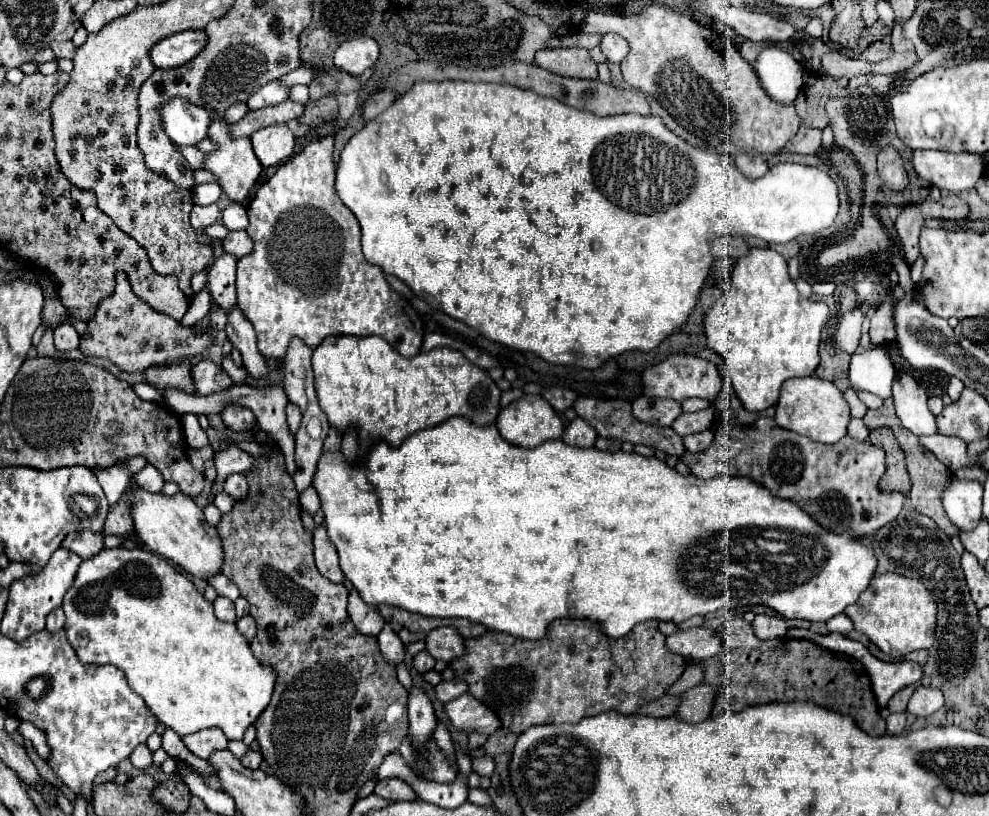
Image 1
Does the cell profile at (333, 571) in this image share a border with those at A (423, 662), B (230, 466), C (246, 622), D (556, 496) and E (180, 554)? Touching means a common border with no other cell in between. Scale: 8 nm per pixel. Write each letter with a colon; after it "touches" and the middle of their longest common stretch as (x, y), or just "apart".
A: apart
B: apart
C: apart
D: touches (334, 549)
E: apart

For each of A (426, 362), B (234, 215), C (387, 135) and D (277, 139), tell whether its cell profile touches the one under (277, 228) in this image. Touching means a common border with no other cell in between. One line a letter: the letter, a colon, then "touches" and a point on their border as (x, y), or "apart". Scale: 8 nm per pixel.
A: touches (370, 335)
B: touches (247, 216)
C: touches (357, 222)
D: touches (285, 160)

